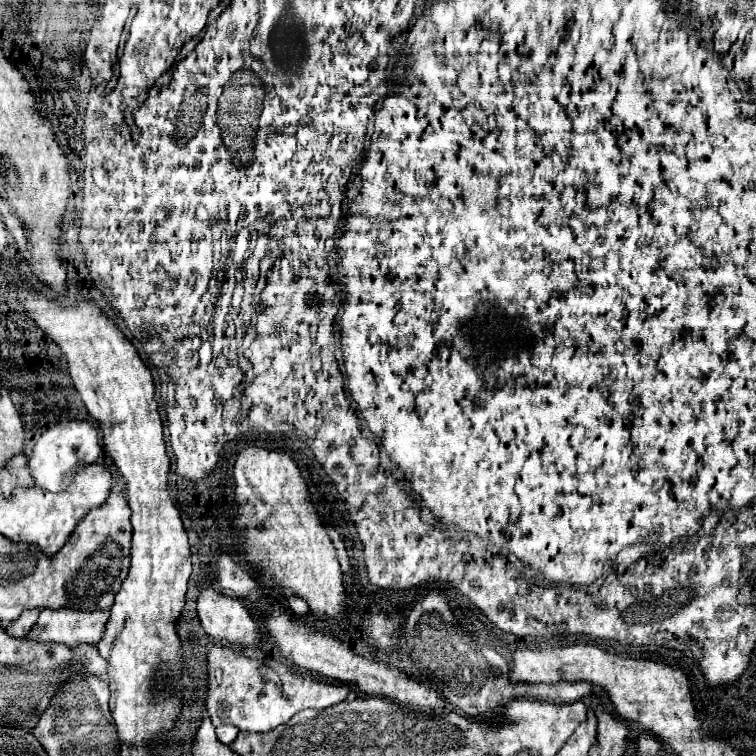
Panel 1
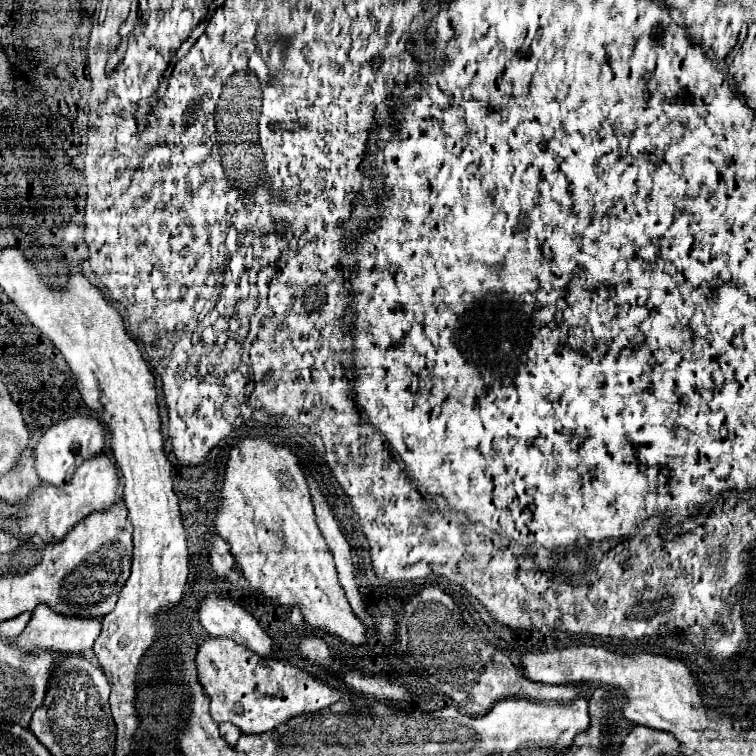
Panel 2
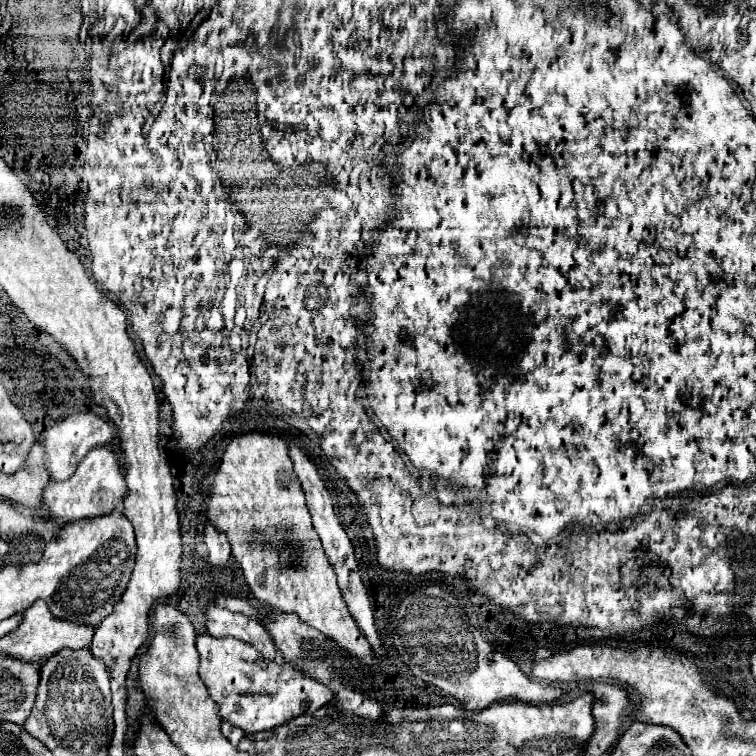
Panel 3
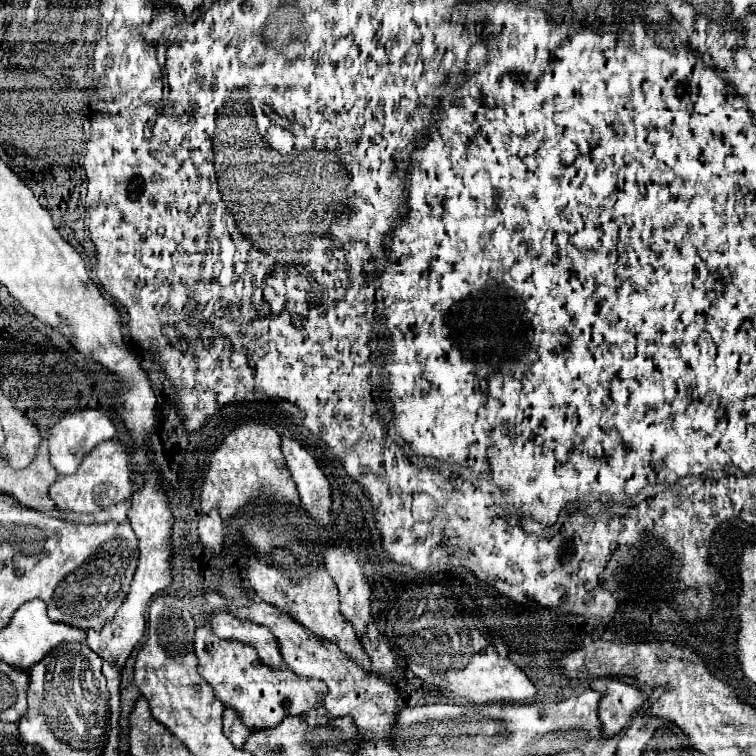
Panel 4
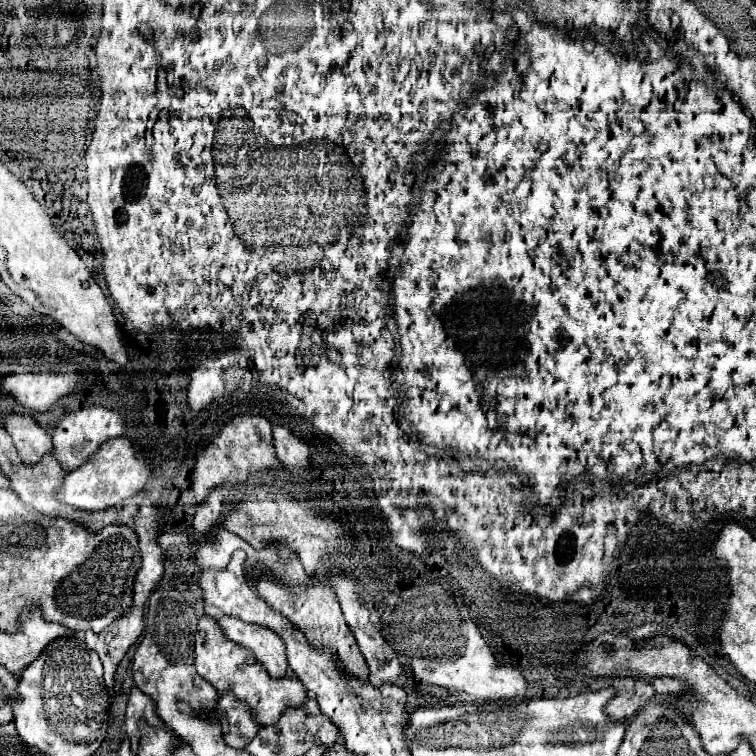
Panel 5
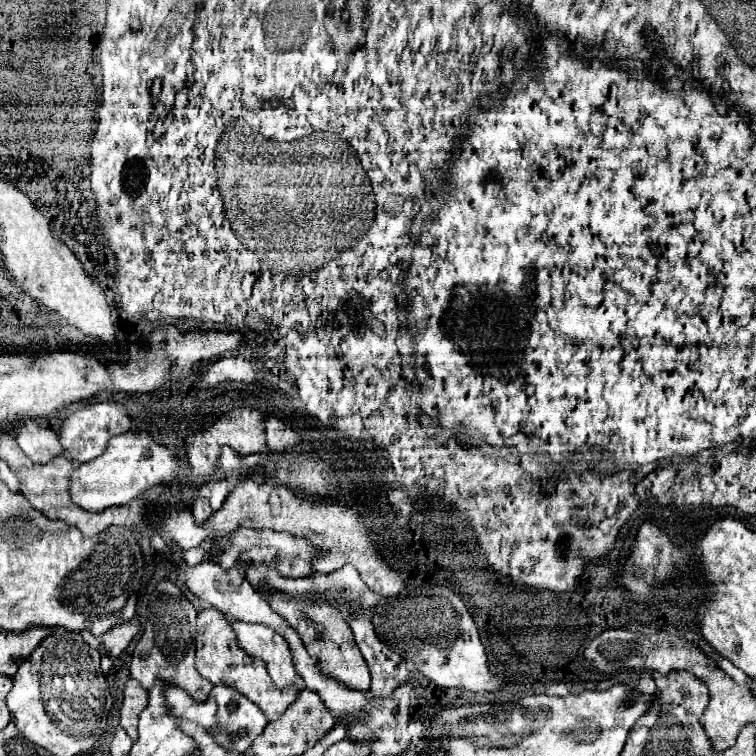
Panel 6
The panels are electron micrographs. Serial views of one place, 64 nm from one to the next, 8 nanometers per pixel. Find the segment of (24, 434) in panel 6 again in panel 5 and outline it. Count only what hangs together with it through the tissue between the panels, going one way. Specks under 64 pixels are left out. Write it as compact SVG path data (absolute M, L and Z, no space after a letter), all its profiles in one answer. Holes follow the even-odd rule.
M6 414L4 428L10 434L14 448L18 450L18 456L24 464L36 464L40 456L52 448L48 432L40 428L30 416Z

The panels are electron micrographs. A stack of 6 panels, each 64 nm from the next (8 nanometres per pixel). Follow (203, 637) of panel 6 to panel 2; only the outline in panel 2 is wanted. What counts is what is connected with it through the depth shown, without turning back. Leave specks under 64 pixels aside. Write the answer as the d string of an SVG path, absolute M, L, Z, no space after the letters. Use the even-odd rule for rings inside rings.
M210 638L202 642L196 664L204 694L210 698L212 720L218 724L230 722L244 734L268 732L298 714L328 708L342 698L338 690L312 678L308 672L288 662L264 660L256 652L226 638Z

